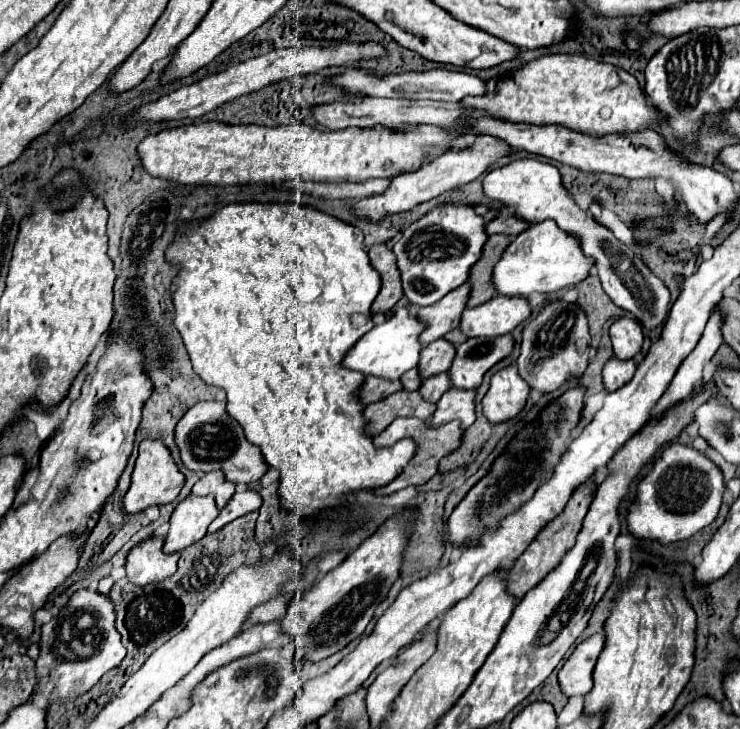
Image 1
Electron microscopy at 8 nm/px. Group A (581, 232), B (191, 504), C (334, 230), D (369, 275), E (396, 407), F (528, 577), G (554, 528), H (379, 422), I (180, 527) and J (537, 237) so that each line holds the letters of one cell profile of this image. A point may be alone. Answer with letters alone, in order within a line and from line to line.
A
B I
C D
E H
F G
J

